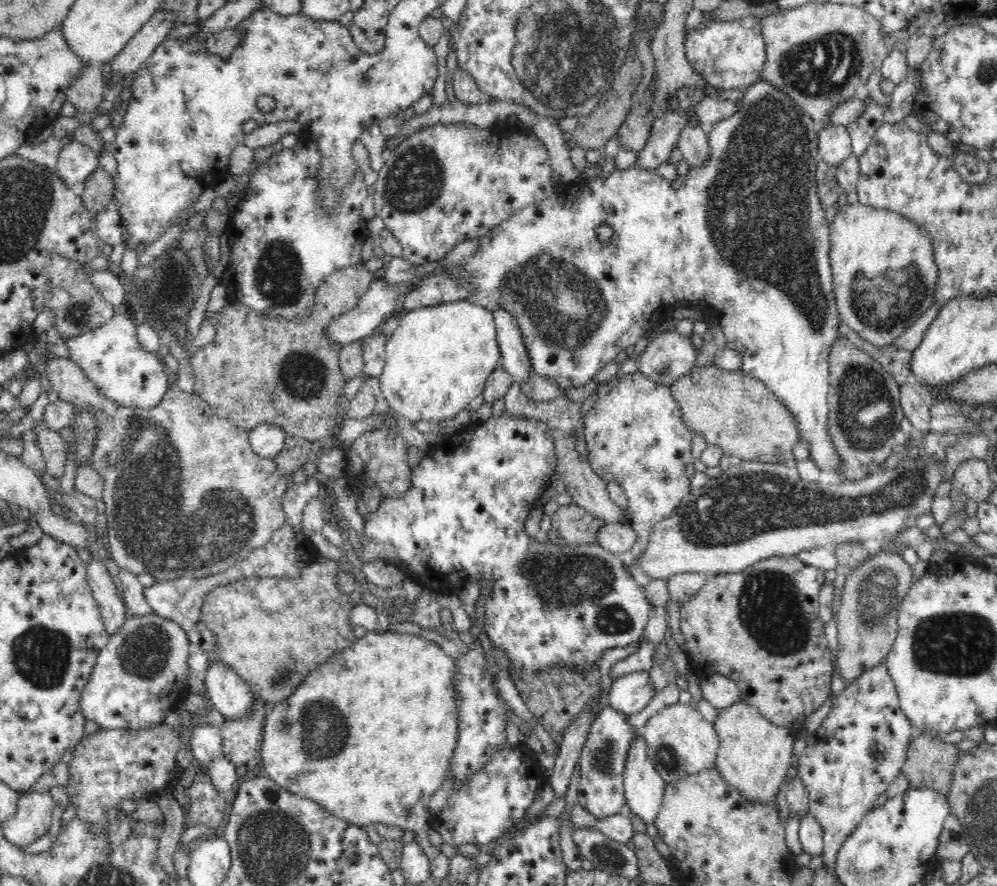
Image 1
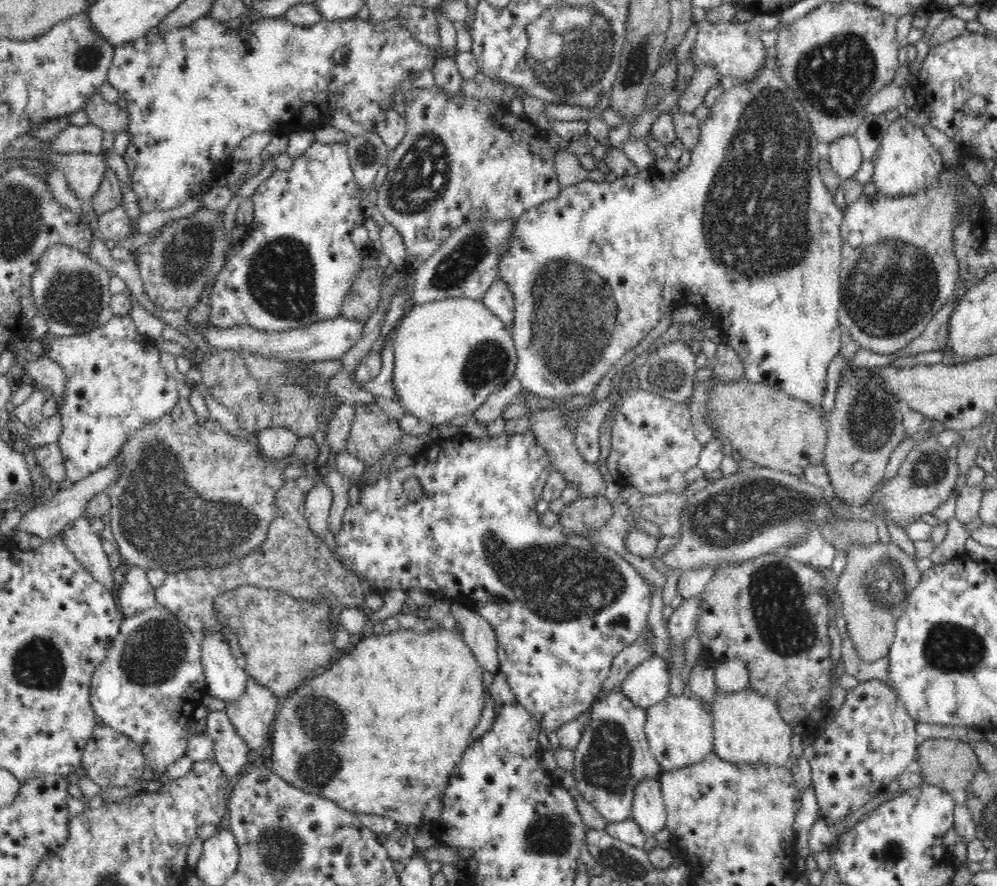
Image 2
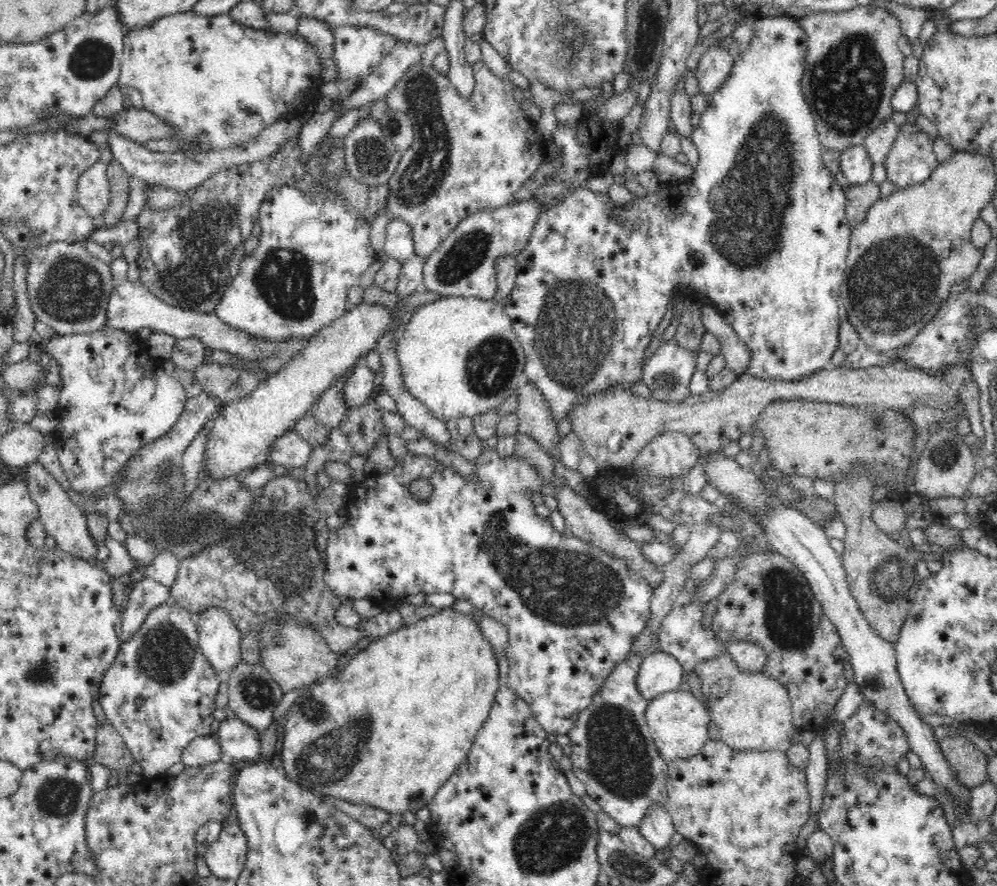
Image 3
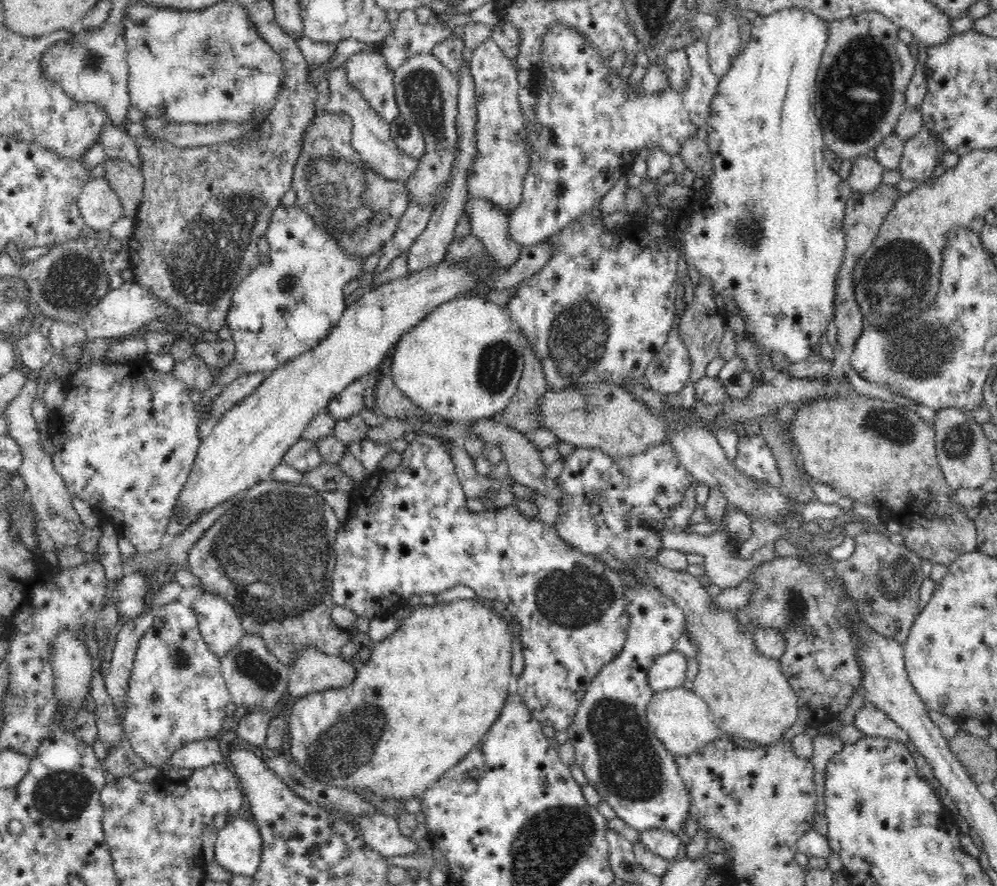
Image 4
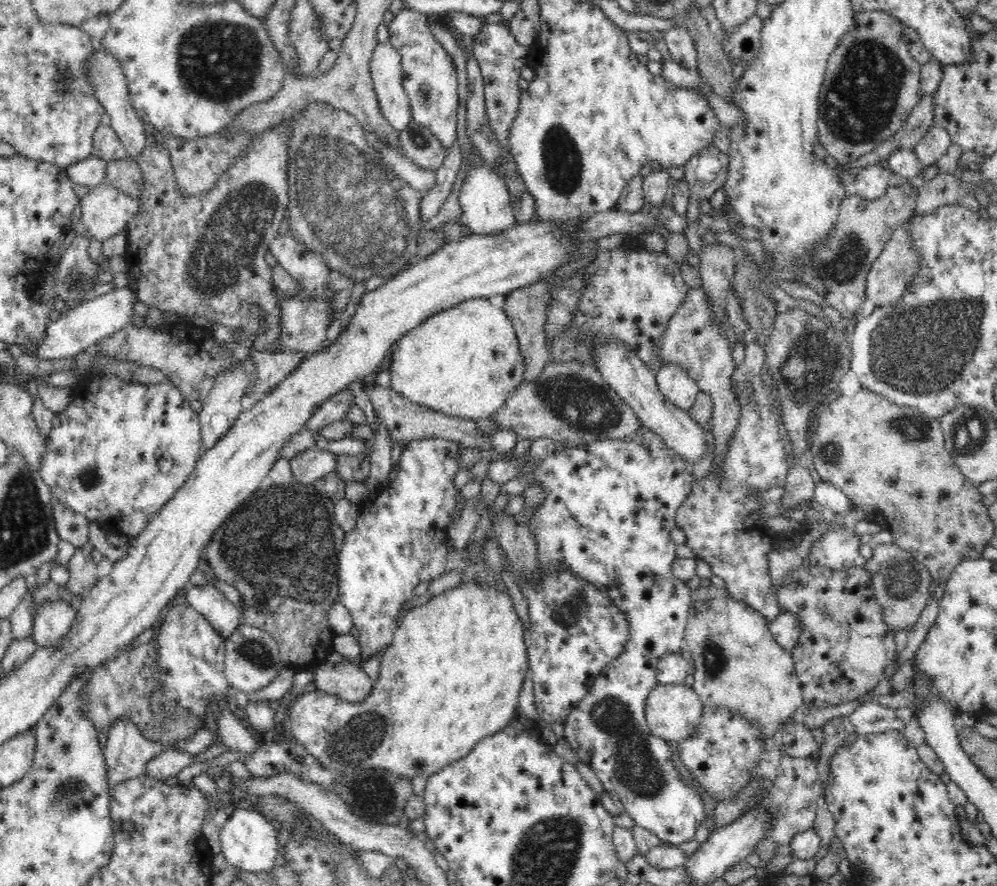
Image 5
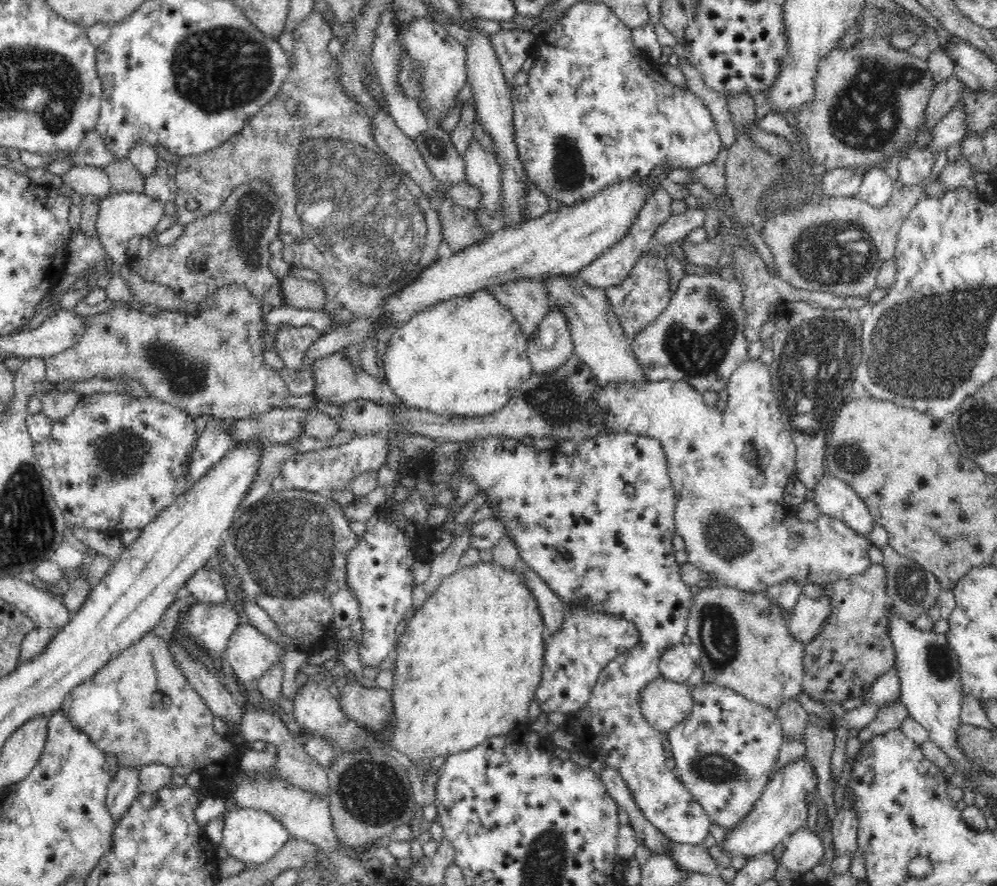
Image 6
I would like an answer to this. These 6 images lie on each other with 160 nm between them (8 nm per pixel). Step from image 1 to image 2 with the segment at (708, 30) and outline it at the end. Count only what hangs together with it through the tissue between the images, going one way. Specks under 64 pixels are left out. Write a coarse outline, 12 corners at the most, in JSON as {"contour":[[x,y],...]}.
{"contour":[[780,14],[748,22],[698,22],[699,63],[727,91],[750,80],[766,60],[760,32]]}

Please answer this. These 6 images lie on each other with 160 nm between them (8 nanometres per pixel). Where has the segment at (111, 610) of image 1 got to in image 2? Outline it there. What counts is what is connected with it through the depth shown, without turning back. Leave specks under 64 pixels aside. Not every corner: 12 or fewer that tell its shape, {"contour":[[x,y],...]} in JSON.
{"contour":[[84,516],[61,534],[65,546],[112,592],[108,555]]}

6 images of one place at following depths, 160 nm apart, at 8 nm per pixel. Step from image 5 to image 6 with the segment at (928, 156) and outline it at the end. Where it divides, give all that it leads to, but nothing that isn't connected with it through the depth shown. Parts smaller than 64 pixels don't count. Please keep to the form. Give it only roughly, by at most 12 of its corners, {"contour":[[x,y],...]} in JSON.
{"contour":[[947,112],[926,148],[935,156],[967,137],[966,113]]}

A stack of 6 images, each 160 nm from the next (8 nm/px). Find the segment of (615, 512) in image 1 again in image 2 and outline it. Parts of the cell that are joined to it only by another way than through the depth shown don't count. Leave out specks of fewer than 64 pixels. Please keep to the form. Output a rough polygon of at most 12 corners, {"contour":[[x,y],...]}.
{"contour":[[562,410],[530,413],[530,431],[584,498],[603,496],[596,464],[582,457]]}

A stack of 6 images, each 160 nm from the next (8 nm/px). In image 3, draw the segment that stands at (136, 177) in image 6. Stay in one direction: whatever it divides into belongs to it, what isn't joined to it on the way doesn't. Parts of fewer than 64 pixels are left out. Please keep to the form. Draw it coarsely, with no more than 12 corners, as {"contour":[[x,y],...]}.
{"contour":[[116,160],[107,164],[110,204],[104,222],[116,226],[126,210],[131,176]]}

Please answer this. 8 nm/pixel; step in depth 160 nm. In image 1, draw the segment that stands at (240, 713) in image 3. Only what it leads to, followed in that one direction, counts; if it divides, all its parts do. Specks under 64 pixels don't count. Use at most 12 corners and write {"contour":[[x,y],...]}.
{"contour":[[259,699],[246,719],[221,724],[221,755],[240,766],[262,744],[269,705]]}

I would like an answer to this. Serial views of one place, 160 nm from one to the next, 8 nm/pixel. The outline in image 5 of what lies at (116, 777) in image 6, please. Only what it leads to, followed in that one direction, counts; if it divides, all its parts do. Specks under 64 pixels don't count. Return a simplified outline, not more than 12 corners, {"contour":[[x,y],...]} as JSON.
{"contour":[[130,718],[110,725],[103,754],[109,787],[146,775],[169,745]]}

